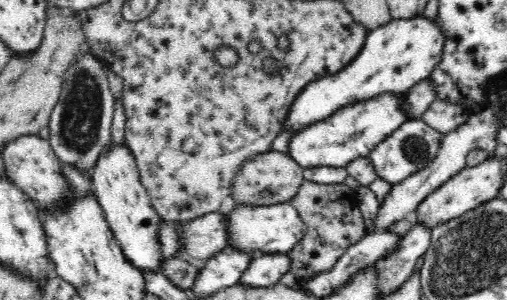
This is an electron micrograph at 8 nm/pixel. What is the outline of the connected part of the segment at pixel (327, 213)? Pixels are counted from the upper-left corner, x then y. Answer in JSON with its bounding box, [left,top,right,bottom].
[287,179,365,281]

